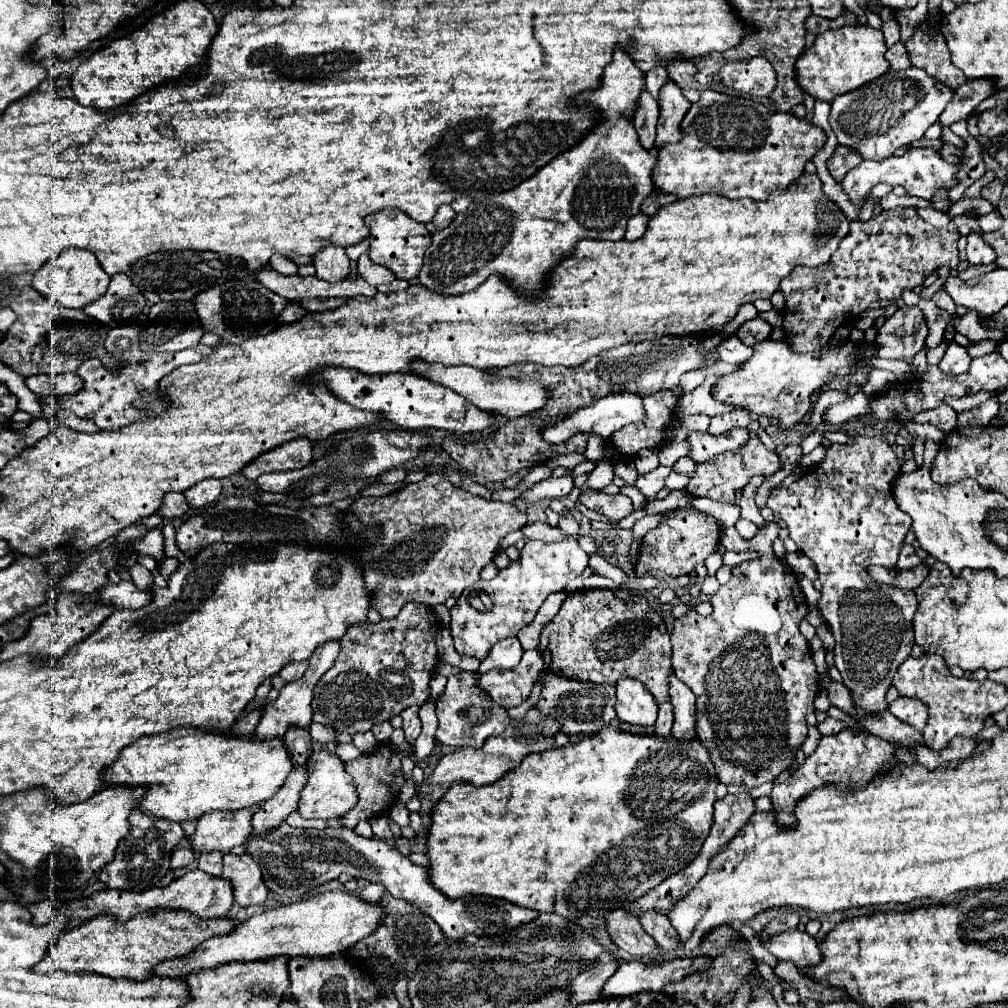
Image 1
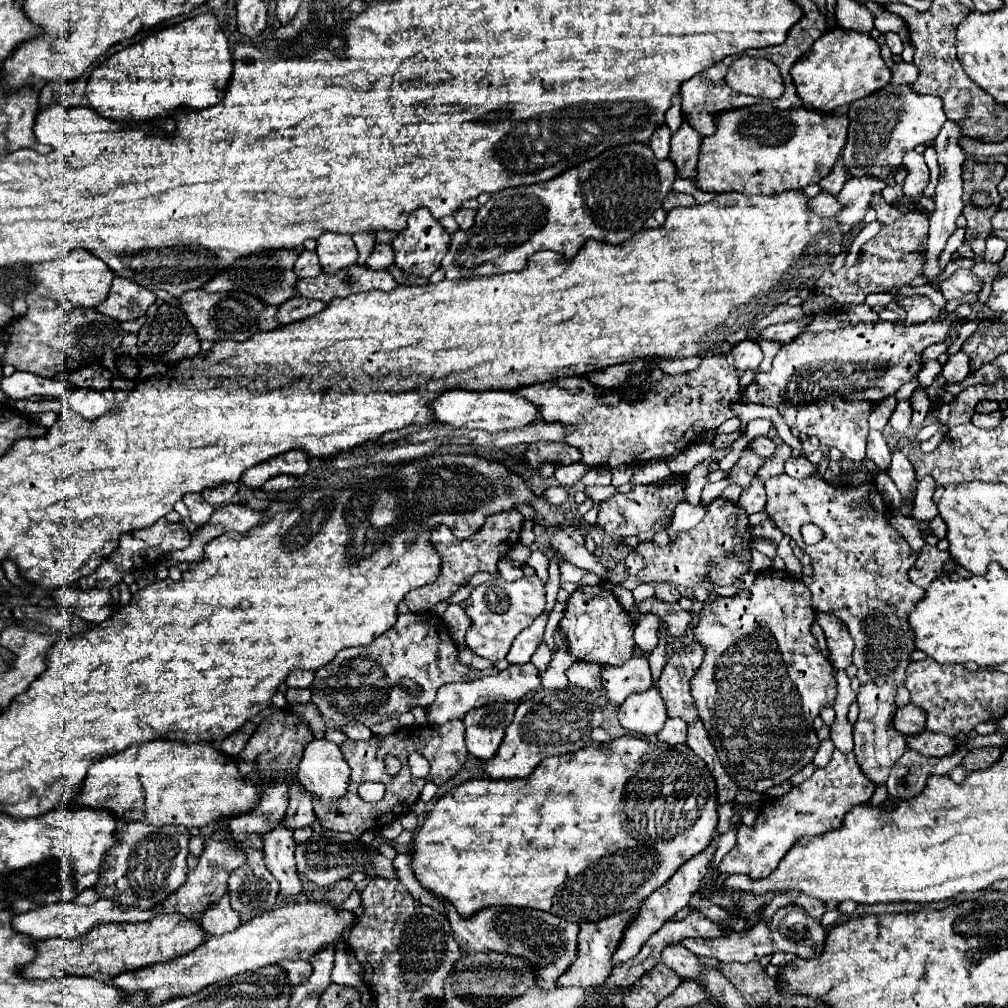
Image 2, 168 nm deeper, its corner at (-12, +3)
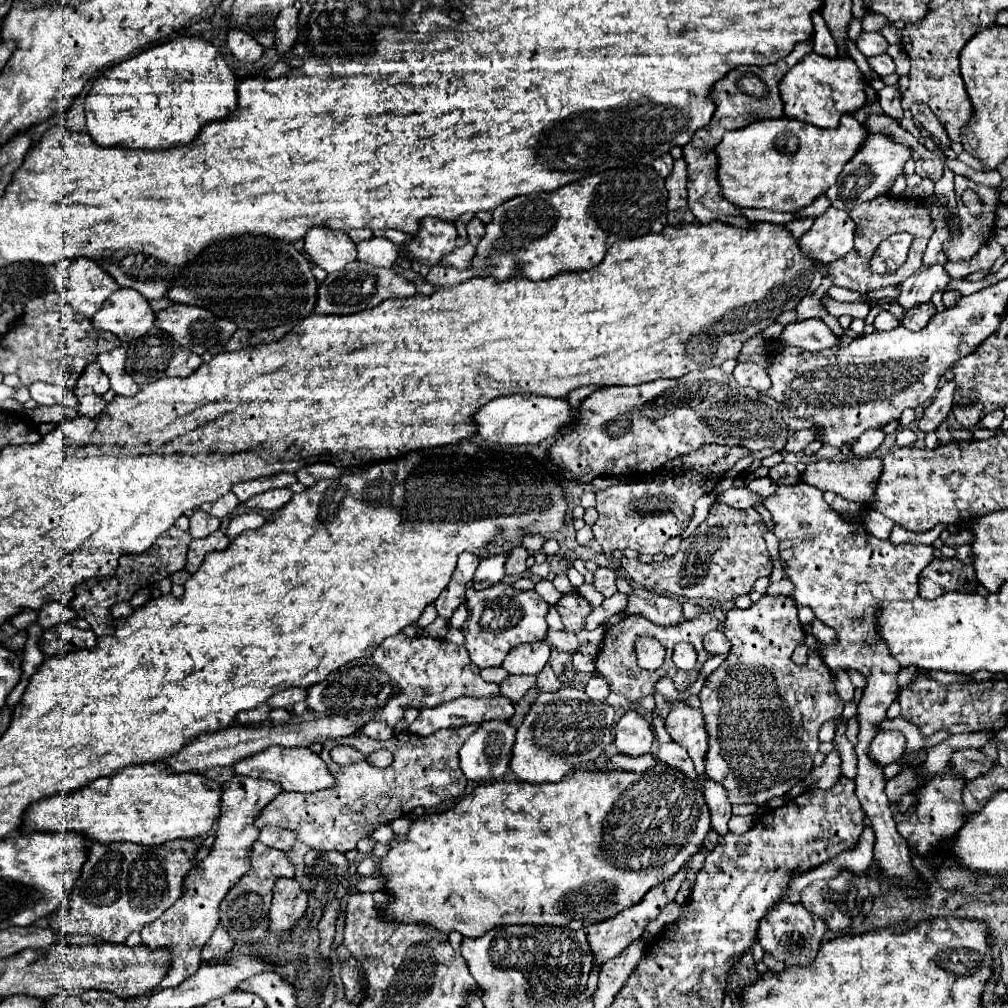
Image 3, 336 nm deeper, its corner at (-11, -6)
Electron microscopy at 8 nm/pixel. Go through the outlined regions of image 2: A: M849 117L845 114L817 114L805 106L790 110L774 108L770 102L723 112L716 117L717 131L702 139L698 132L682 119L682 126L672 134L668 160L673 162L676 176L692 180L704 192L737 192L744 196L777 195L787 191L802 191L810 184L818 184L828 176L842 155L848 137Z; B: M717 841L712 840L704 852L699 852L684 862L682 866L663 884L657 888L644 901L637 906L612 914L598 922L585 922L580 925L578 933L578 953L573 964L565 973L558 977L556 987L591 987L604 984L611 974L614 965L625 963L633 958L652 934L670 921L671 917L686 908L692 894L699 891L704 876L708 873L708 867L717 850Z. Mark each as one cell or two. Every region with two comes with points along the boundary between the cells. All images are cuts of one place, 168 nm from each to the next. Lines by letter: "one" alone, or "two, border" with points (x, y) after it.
A: two, border (702, 139), (699, 146), (694, 181)
B: two, border (642, 902), (636, 914), (628, 923), (620, 942), (612, 954), (611, 961), (614, 964)

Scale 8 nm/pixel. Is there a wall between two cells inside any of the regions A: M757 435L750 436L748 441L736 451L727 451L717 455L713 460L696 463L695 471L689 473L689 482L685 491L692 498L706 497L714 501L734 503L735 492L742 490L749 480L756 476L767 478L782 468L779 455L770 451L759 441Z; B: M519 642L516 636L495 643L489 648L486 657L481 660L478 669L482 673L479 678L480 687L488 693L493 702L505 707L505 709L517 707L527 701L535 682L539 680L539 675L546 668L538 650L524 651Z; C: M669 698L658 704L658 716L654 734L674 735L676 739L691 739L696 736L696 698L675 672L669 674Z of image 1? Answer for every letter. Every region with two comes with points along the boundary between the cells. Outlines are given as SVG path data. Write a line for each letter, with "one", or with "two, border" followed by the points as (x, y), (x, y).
A: one
B: two, border (524, 651), (515, 666), (511, 668), (492, 668), (482, 674)
C: two, border (669, 697), (673, 707), (672, 733)

